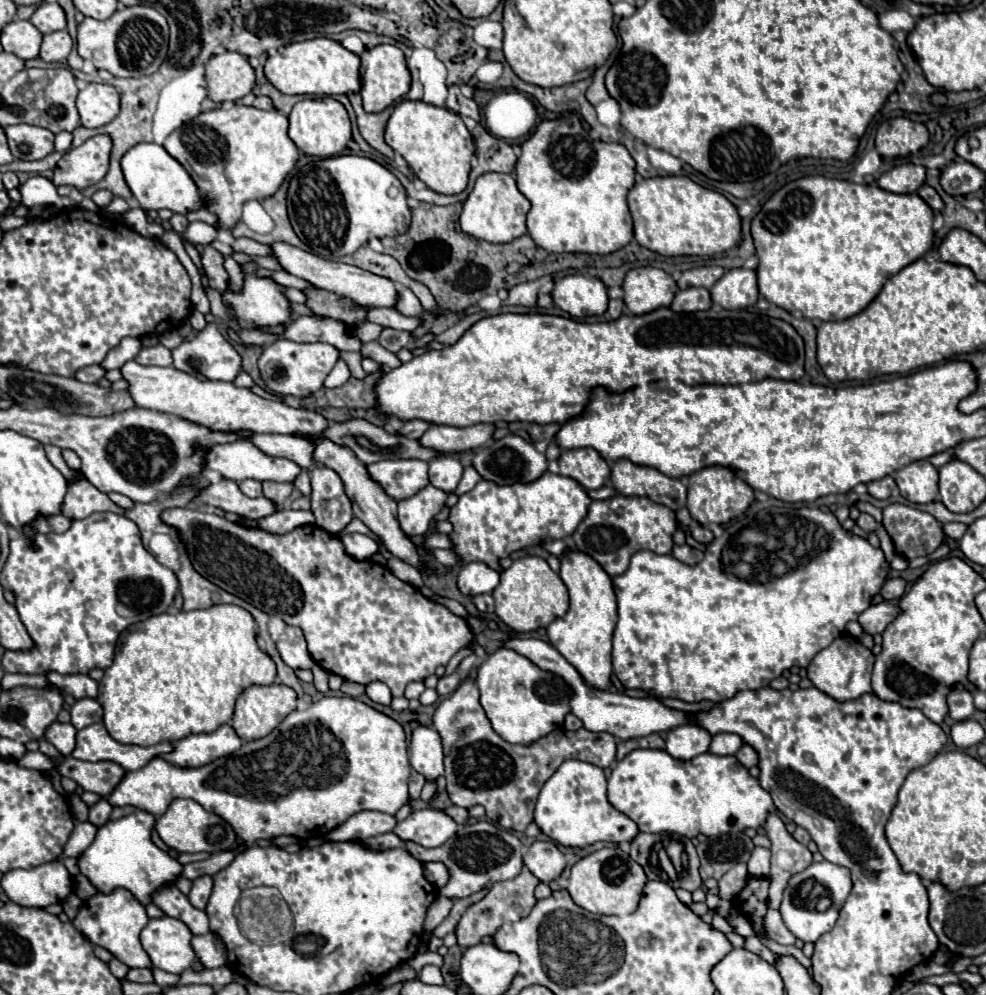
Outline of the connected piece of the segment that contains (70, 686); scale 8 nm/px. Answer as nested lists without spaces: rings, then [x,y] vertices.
[[[48,672],[46,674],[48,682],[62,688],[66,694],[74,696],[76,700],[88,696],[96,698],[98,696],[98,682],[92,680],[88,674],[58,674],[58,672]]]

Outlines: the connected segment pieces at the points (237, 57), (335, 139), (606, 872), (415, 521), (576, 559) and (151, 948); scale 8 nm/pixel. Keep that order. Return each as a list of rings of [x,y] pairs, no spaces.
[[[238,52],[212,56],[206,64],[208,98],[214,102],[240,100],[254,88],[254,68]]]
[[[330,96],[300,100],[292,108],[288,118],[290,118],[290,130],[288,130],[290,140],[298,146],[300,152],[308,156],[320,156],[320,158],[336,156],[346,148],[348,140],[352,138],[352,128],[350,128],[350,118],[346,108]]]
[[[618,846],[614,848],[602,848],[582,860],[578,860],[572,866],[570,878],[568,878],[568,892],[572,900],[582,906],[584,910],[592,914],[632,914],[638,908],[638,902],[642,898],[642,888],[646,884],[646,874],[624,850]]]
[[[432,484],[424,486],[414,496],[398,502],[398,522],[408,536],[424,536],[434,520],[434,516],[444,508],[446,492],[434,488]]]
[[[570,548],[560,556],[560,578],[570,592],[570,610],[566,616],[554,620],[546,630],[550,644],[580,672],[582,680],[598,690],[612,686],[612,632],[616,628],[616,596],[610,576],[584,552]]]
[[[150,918],[140,932],[140,942],[156,968],[182,974],[194,962],[196,954],[190,946],[192,932],[176,918]]]

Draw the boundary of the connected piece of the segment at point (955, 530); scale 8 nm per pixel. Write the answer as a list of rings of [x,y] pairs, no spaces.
[[[953,522],[943,525],[943,532],[945,536],[959,540],[962,538],[967,528],[968,526],[963,523]]]

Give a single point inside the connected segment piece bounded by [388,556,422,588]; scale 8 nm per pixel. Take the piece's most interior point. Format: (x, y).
(400, 569)

